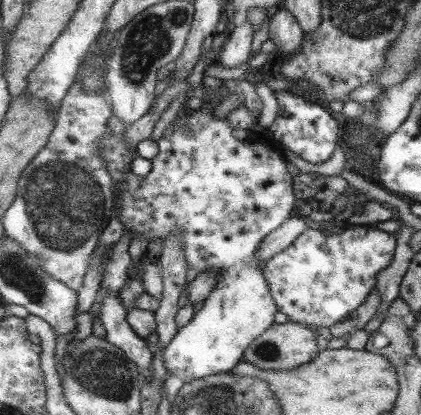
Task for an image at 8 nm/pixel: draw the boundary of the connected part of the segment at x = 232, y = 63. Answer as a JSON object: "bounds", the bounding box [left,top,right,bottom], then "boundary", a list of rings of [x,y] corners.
{"bounds":[216,17,254,67],"boundary":[[[238,17],[234,30],[229,33],[222,50],[217,55],[216,62],[225,67],[238,67],[249,62],[253,56],[254,32],[254,26],[248,18]]]}

